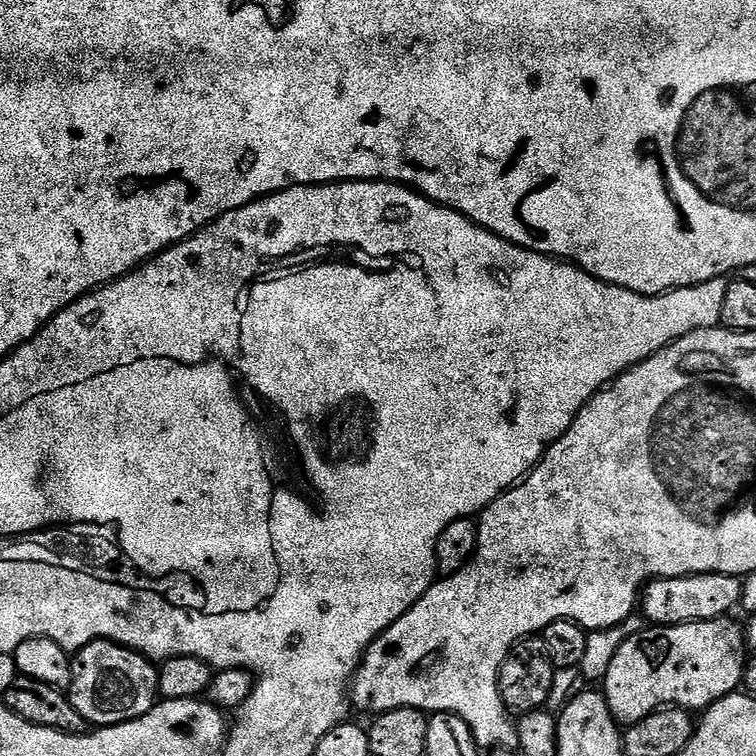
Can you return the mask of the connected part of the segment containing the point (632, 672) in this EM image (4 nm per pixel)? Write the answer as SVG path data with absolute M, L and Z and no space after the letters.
M732 618L652 626L618 646L602 691L617 724L627 726L660 708L706 710L743 685L745 663L744 629Z

